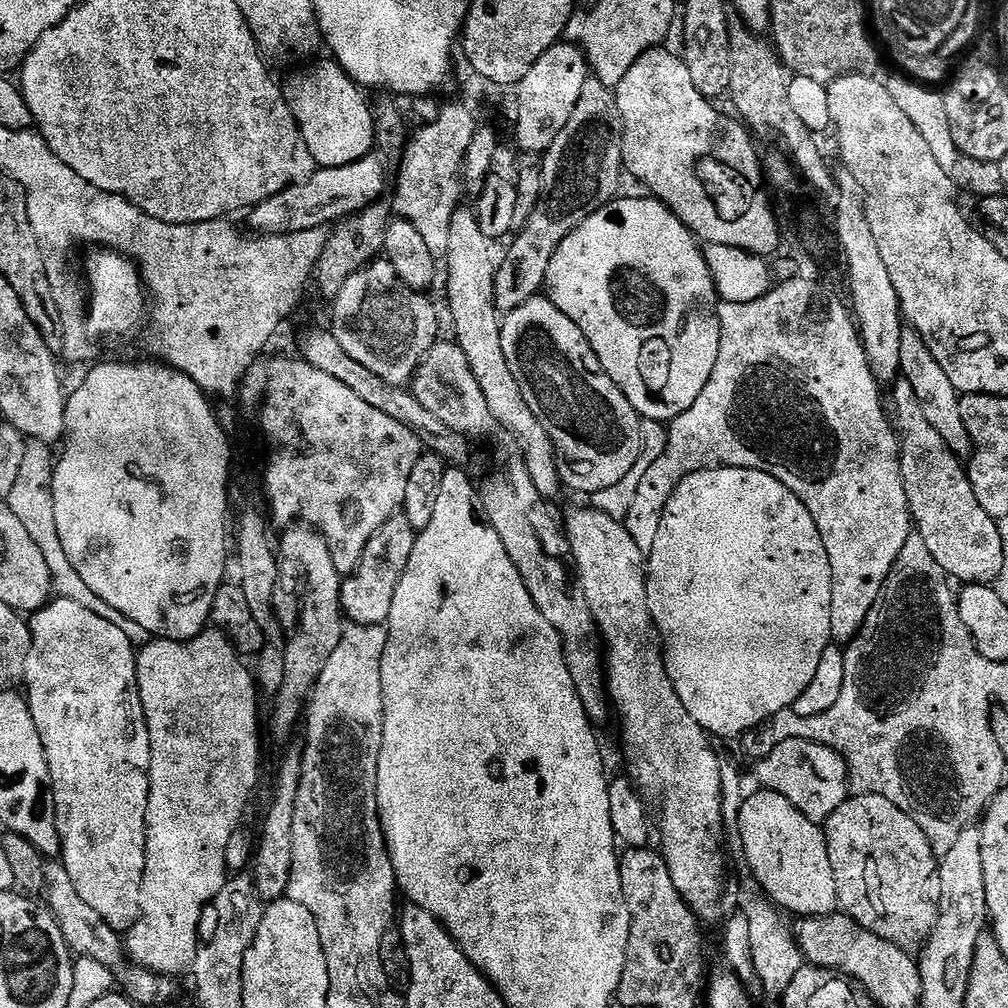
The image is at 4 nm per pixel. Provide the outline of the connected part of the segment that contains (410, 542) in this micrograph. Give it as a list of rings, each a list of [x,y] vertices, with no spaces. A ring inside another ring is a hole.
[[[403,514],[390,517],[382,522],[382,526],[378,526],[378,530],[374,530],[374,538],[366,542],[366,550],[362,550],[358,566],[351,576],[343,577],[340,585],[340,606],[351,623],[362,626],[387,625],[390,606],[394,606],[394,590],[398,590],[398,582],[406,570],[406,562],[410,562],[410,554],[414,554],[417,535],[418,530],[410,526]]]

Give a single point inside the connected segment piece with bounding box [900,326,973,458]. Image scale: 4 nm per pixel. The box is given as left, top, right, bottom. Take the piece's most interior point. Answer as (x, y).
(940, 401)

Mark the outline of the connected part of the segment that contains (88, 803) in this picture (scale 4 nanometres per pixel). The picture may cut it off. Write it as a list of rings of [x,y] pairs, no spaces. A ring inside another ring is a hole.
[[[63,598],[53,599],[36,612],[31,613],[30,627],[32,630],[32,645],[26,658],[23,687],[28,687],[26,699],[28,709],[34,718],[34,726],[38,726],[40,741],[48,763],[48,782],[56,811],[56,830],[60,835],[60,856],[66,874],[70,874],[78,895],[90,906],[115,932],[127,933],[133,928],[140,916],[140,899],[142,898],[142,878],[146,870],[146,810],[150,798],[150,730],[146,726],[146,718],[140,701],[138,678],[136,677],[137,649],[118,630],[118,626],[110,626],[98,618],[98,614],[90,614],[86,606],[78,606],[78,602],[70,602]]]

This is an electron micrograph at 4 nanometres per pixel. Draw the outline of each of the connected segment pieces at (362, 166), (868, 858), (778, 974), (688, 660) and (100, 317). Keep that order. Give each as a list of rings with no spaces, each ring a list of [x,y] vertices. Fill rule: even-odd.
[[[369,154],[353,164],[320,168],[309,180],[304,180],[301,184],[289,183],[278,194],[253,207],[247,213],[248,224],[253,228],[253,233],[265,236],[290,235],[295,231],[332,226],[377,203],[383,192],[384,164],[376,154]]]
[[[852,794],[842,802],[842,806],[838,806],[838,810],[834,810],[834,814],[830,814],[822,827],[843,915],[905,952],[915,953],[923,949],[940,917],[940,877],[938,857],[922,826],[918,826],[910,814],[898,810],[890,798]]]
[[[744,874],[741,878],[740,892],[739,911],[746,918],[746,922],[750,922],[750,954],[754,958],[759,987],[764,987],[768,996],[782,998],[786,994],[786,986],[794,982],[794,974],[798,974],[798,970],[805,967],[805,958],[800,952],[800,947],[796,945],[793,929],[784,925],[785,917],[781,909],[760,891],[760,883],[751,874]]]
[[[711,468],[686,477],[676,487],[662,513],[662,526],[658,526],[654,550],[646,556],[646,583],[648,609],[653,622],[656,623],[656,628],[660,631],[660,638],[664,645],[664,665],[670,674],[670,682],[674,682],[674,690],[678,690],[678,698],[682,698],[682,706],[690,710],[690,718],[694,718],[694,722],[698,722],[698,726],[702,726],[712,738],[717,738],[716,736],[740,738],[750,729],[769,723],[779,712],[789,711],[798,694],[802,694],[802,690],[810,686],[810,681],[818,670],[822,650],[826,650],[832,640],[830,630],[832,571],[826,546],[822,542],[822,534],[818,534],[818,526],[810,510],[806,510],[802,498],[798,498],[794,490],[782,486],[778,478],[762,470]]]
[[[118,251],[89,252],[92,253],[88,256],[88,278],[86,274],[88,331],[97,337],[124,336],[134,331],[144,316],[146,287],[141,271],[131,259]]]

